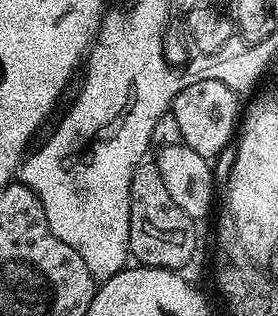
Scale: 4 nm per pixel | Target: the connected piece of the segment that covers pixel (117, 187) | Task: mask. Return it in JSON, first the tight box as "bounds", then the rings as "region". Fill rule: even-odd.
{"bounds":[17,26,178,282],"region":[[[99,26],[99,34],[85,60],[85,71],[82,73],[84,84],[79,97],[60,118],[55,133],[24,159],[17,173],[18,179],[39,195],[49,230],[61,238],[61,242],[73,246],[73,250],[81,254],[81,262],[85,262],[97,282],[108,280],[128,263],[131,251],[129,186],[133,170],[146,157],[143,155],[147,148],[152,147],[153,126],[168,115],[171,100],[178,94],[175,76],[168,75],[172,66],[167,64],[165,58],[159,60],[159,45],[164,42],[164,37],[111,36],[111,32],[119,32],[119,28]]]}

